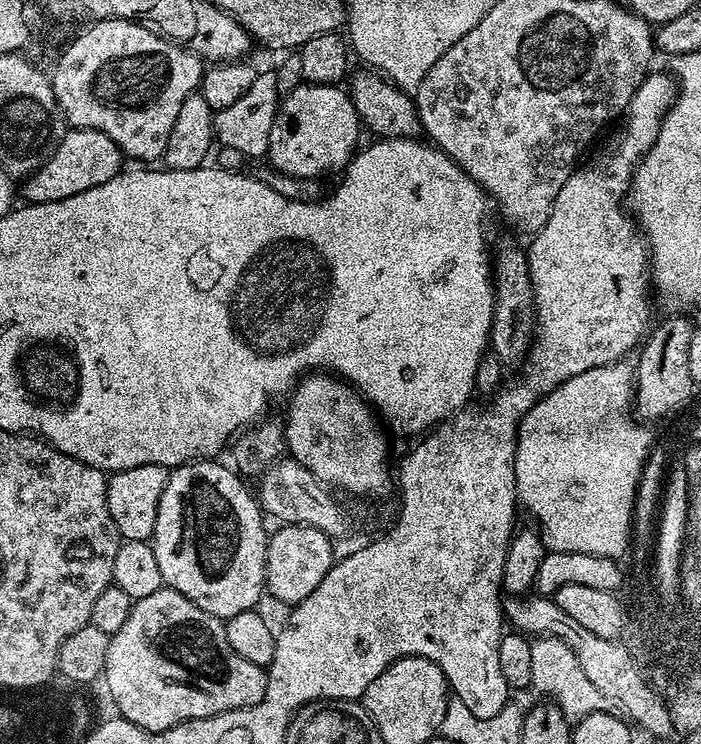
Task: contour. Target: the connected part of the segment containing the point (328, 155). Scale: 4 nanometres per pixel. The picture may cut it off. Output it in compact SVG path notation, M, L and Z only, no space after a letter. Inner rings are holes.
M303 82L290 95L283 97L276 109L276 121L270 130L270 146L267 163L284 176L327 177L327 172L339 173L348 167L349 160L357 151L356 139L362 133L362 121L356 112L351 95L335 84L309 84Z

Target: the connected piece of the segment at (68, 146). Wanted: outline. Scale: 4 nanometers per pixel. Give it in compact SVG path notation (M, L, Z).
M72 128L65 131L58 150L50 154L48 161L23 181L25 196L23 199L30 204L41 204L42 202L62 202L62 198L74 198L74 194L82 194L82 190L90 190L93 186L102 186L102 182L110 182L110 178L114 178L122 171L123 164L120 163L125 163L125 160L126 157L120 147L110 138L106 138L106 134L98 130Z

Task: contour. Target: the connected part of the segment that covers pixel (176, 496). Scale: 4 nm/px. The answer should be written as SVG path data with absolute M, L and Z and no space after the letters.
M216 458L188 460L168 472L150 543L161 581L178 590L178 594L190 598L190 602L206 610L206 614L225 621L234 618L234 614L253 611L259 605L256 603L260 595L265 595L264 571L269 533L264 532L265 517L257 497L248 493L244 485L247 483L227 463L219 464L218 461Z

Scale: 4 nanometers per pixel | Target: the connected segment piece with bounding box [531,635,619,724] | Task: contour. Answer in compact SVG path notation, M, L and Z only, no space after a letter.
M545 635L537 637L531 646L533 677L532 688L546 695L561 710L570 724L575 724L584 717L594 713L610 713L615 715L619 708L606 694L594 689L594 684L586 678L584 670L572 649L564 641Z

